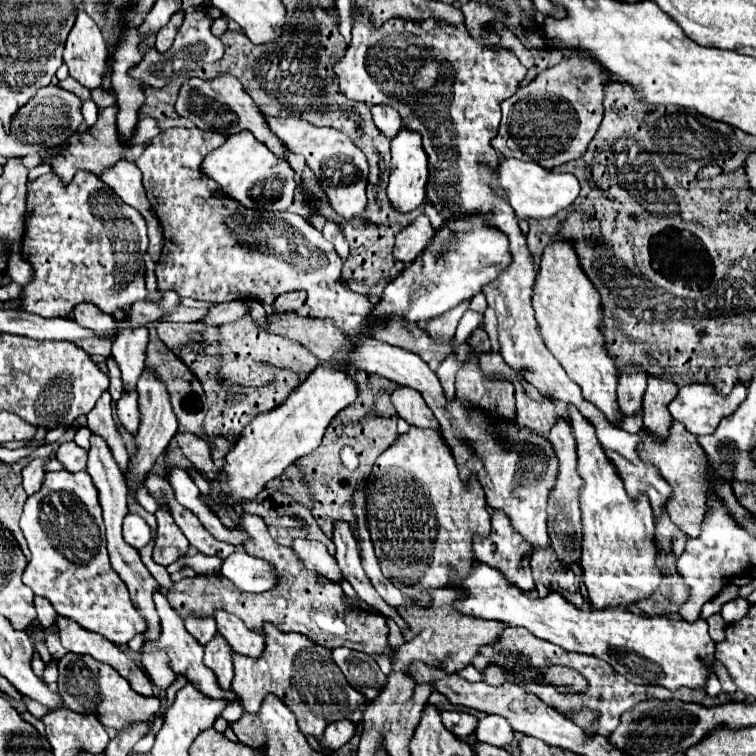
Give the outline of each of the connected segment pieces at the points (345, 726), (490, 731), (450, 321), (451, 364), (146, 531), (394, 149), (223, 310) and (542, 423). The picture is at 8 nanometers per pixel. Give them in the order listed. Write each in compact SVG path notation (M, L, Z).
M341 719L341 721L327 725L321 743L331 749L337 749L337 747L343 747L353 735L355 735L355 723L349 719Z
M485 717L477 723L475 739L481 743L489 743L495 747L507 747L513 741L511 727L501 717Z
M471 299L466 300L447 311L447 313L431 319L429 325L425 328L430 337L437 342L446 342L453 339L457 323L459 323L465 311L469 309L470 301Z
M447 357L439 367L437 367L437 377L439 377L439 383L443 387L443 393L447 397L447 401L451 401L455 397L455 377L457 377L457 369L459 369L459 363L455 361L455 357Z
M127 515L123 521L123 539L133 549L143 549L151 541L151 529L139 515Z
M401 129L399 135L391 141L391 175L387 185L387 199L391 207L399 213L415 211L421 203L425 203L425 185L427 185L427 155L421 147L419 133L411 133L409 129Z
M231 301L231 303L221 303L209 309L209 313L205 317L201 317L199 321L205 325L223 325L229 321L237 321L241 317L247 315L247 305L245 301Z
M515 381L515 399L517 399L517 423L529 427L541 437L547 437L551 427L557 423L557 413L553 399L529 399L523 391L521 381Z

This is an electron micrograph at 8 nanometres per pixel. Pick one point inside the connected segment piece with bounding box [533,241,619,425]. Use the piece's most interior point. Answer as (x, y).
(567, 306)

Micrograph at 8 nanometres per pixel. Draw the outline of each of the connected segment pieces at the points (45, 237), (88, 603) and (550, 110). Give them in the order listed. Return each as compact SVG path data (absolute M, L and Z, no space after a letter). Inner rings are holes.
M79 171L79 173L75 175L75 179L73 179L69 185L63 185L63 183L59 181L59 177L53 175L53 173L47 173L47 175L43 175L43 177L39 177L37 181L33 181L33 183L27 185L25 235L23 235L23 243L21 243L21 255L23 255L23 259L27 259L27 261L33 265L33 269L35 269L35 279L33 279L29 285L23 287L23 293L25 293L25 295L23 295L23 311L35 313L35 315L41 315L41 317L67 317L67 315L73 313L73 309L75 309L79 303L89 301L89 303L97 305L99 309L103 309L105 313L115 313L115 311L117 311L119 307L123 307L125 303L135 303L135 301L141 301L141 299L147 297L145 279L143 279L143 269L137 269L139 261L145 263L145 261L143 261L143 255L145 255L147 243L149 243L149 241L147 241L147 227L145 227L145 221L143 221L143 217L139 215L137 209L125 205L115 193L103 193L101 189L103 189L103 183L101 183L95 175L83 173L83 171ZM109 257L133 257L133 261L109 259Z
M87 471L45 473L41 489L25 503L21 529L31 549L23 583L35 595L45 597L59 617L73 619L115 645L127 645L137 633L143 633L145 621L133 607L127 585L111 569L99 493Z
M581 49L571 51L559 65L539 73L535 81L523 85L513 97L503 101L503 119L499 133L493 139L493 149L505 159L531 159L545 169L581 157L601 125L603 89L609 81L611 75L607 69L589 53L583 53Z

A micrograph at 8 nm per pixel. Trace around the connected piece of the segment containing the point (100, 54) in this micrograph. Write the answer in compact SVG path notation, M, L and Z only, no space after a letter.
M79 11L63 53L69 75L87 89L99 89L107 73L107 57L109 49L101 29L85 11Z

